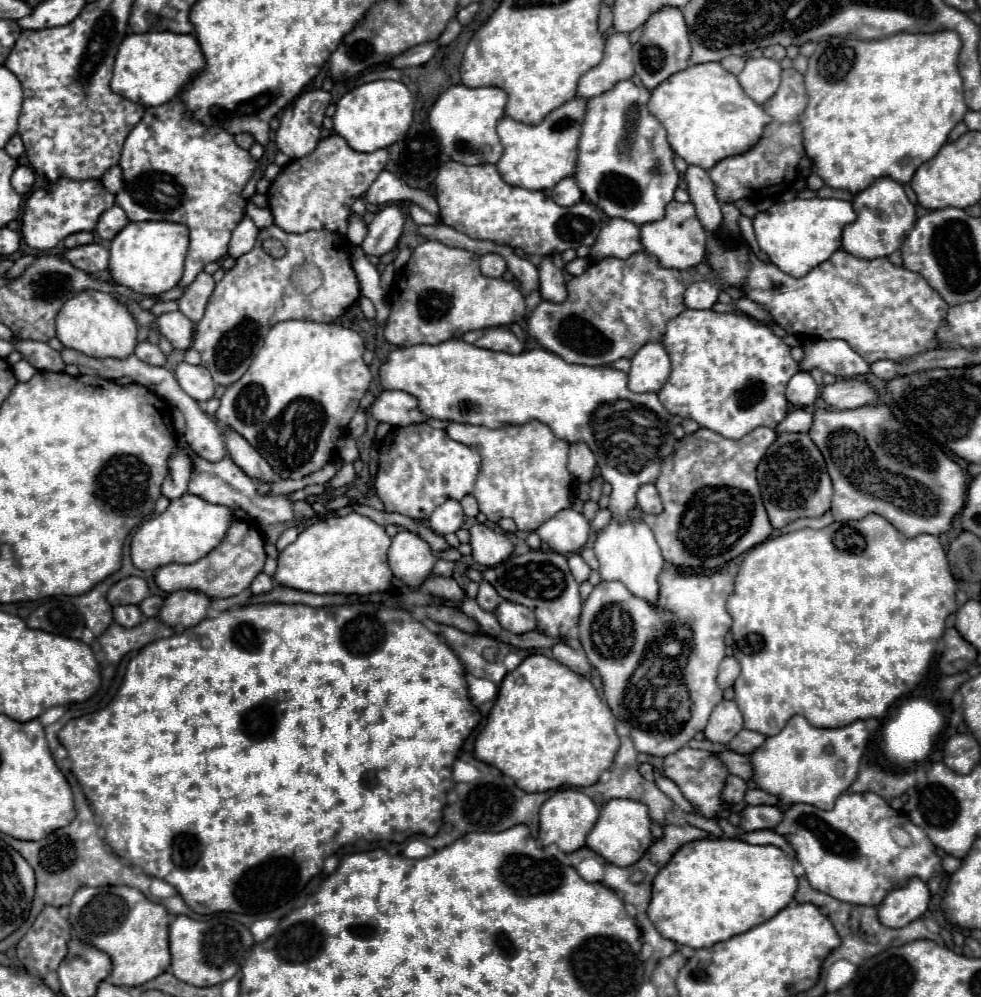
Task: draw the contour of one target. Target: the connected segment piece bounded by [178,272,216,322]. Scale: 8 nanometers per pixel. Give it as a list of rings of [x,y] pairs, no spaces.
[[[200,272],[196,276],[196,280],[186,288],[186,292],[182,294],[182,298],[178,300],[180,312],[184,316],[188,316],[192,322],[200,322],[202,316],[204,316],[208,298],[214,292],[214,286],[216,286],[214,278],[210,274],[206,274],[206,272]]]

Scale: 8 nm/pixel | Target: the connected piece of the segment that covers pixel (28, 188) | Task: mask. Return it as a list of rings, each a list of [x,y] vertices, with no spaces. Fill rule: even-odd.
[[[18,166],[14,176],[12,176],[12,186],[18,194],[28,194],[32,192],[34,186],[34,172],[28,166]]]

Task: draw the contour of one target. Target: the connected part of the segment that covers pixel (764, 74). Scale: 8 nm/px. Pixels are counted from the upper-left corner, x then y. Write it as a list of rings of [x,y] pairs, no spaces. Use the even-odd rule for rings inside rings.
[[[750,58],[746,60],[744,70],[738,74],[742,90],[756,102],[764,104],[770,96],[776,94],[780,86],[780,64],[770,58]]]

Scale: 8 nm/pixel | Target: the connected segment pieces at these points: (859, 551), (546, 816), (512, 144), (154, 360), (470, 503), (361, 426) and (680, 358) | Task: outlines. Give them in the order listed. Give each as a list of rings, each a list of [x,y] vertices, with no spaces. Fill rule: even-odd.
[[[868,514],[862,520],[844,522],[844,544],[834,544],[834,522],[832,522],[830,526],[822,530],[814,530],[814,548],[810,548],[810,552],[806,552],[806,528],[768,538],[766,542],[754,546],[750,552],[744,554],[744,560],[740,564],[740,570],[734,582],[734,592],[730,594],[726,602],[726,610],[730,612],[734,620],[732,650],[734,650],[734,658],[738,660],[742,668],[738,680],[734,682],[734,702],[738,704],[744,716],[744,728],[760,732],[764,736],[774,736],[796,714],[806,716],[806,720],[814,724],[816,728],[840,728],[856,720],[884,718],[888,708],[900,702],[904,696],[908,696],[916,688],[916,684],[922,680],[924,672],[928,670],[936,644],[944,634],[944,622],[956,610],[954,596],[956,596],[956,580],[948,568],[946,552],[938,536],[918,534],[914,538],[908,538],[900,530],[896,530],[886,518],[878,514]]]
[[[558,790],[540,808],[540,840],[544,846],[556,844],[562,852],[574,852],[586,844],[586,834],[598,820],[598,806],[580,790]]]
[[[572,98],[564,106],[550,112],[538,126],[528,126],[510,120],[510,116],[504,116],[498,124],[498,136],[504,150],[500,160],[496,162],[502,180],[506,180],[506,184],[530,190],[548,190],[554,188],[558,180],[572,176],[578,156],[578,136],[582,130],[584,114],[586,114],[586,100]]]
[[[140,342],[136,348],[136,356],[150,366],[164,366],[166,364],[166,356],[162,354],[162,350],[150,342]]]
[[[470,494],[470,496],[464,496],[462,500],[460,500],[460,504],[462,504],[462,508],[464,508],[464,514],[468,516],[468,518],[476,518],[476,514],[478,514],[478,502],[476,502],[476,498]]]
[[[358,410],[354,414],[354,418],[348,424],[348,430],[350,430],[352,438],[360,438],[364,434],[364,430],[366,430],[366,414],[362,410]]]
[[[684,310],[668,322],[662,338],[672,360],[668,382],[658,392],[670,414],[692,418],[724,438],[742,438],[758,426],[776,428],[788,414],[784,396],[788,380],[798,372],[790,348],[764,324],[714,310]]]

